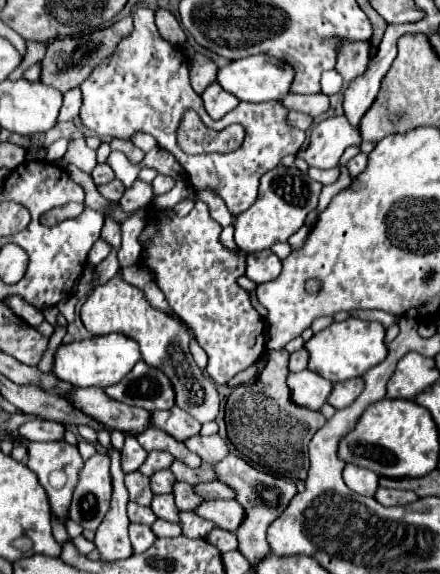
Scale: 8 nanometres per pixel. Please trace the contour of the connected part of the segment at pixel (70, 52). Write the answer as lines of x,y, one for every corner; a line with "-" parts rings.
123,18
119,22
115,22
113,26
105,28
105,30
97,30
93,34
81,36
81,38
65,38
65,40
53,40
53,44
49,44
47,54
43,58
43,74
41,74
41,82
49,84
61,92
67,92
75,86
79,86
91,72
93,68
105,60
107,56
111,56
117,48
117,44
127,38
133,32
133,20
131,18

